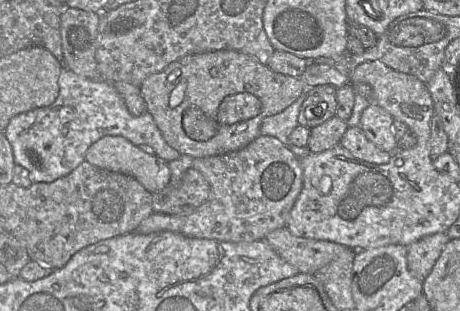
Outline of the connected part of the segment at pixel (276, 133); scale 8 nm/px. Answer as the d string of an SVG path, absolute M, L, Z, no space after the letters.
M306 91L282 112L264 118L259 135L275 137L283 144L290 146L289 136L298 126L298 115L305 99Z

